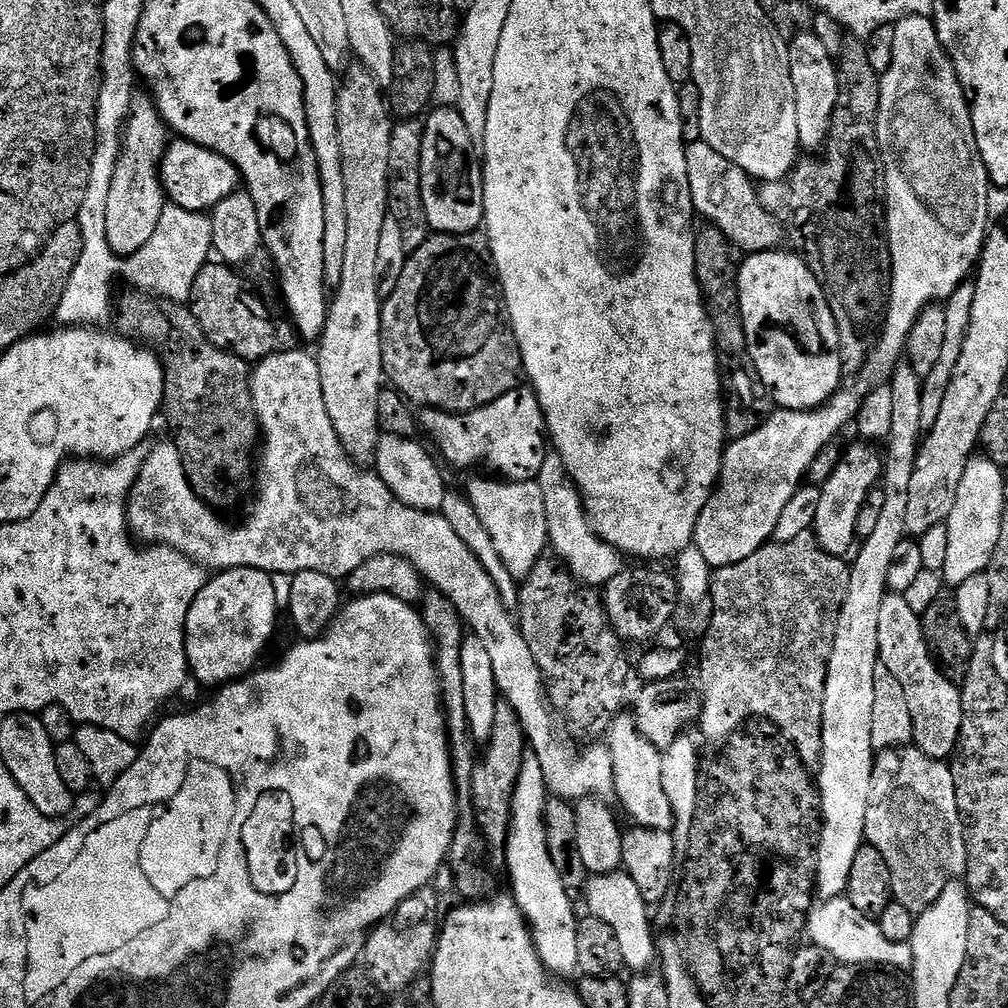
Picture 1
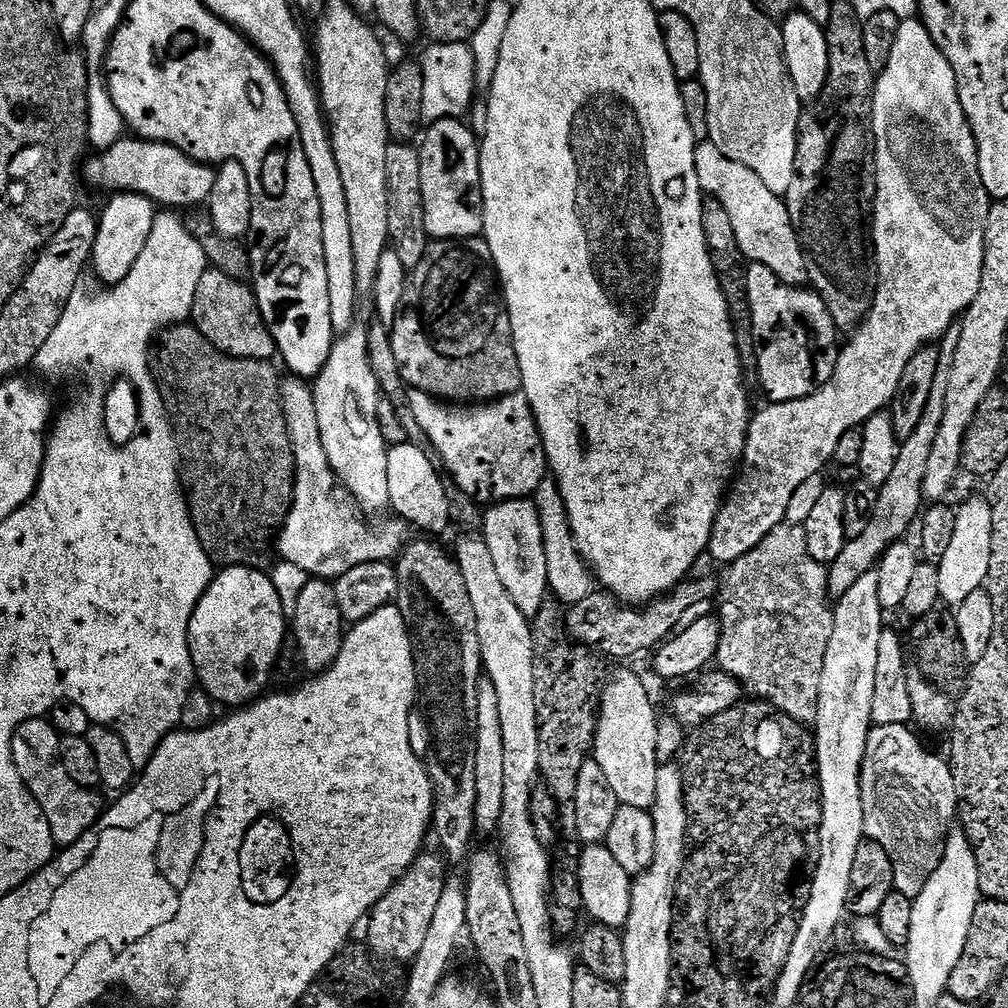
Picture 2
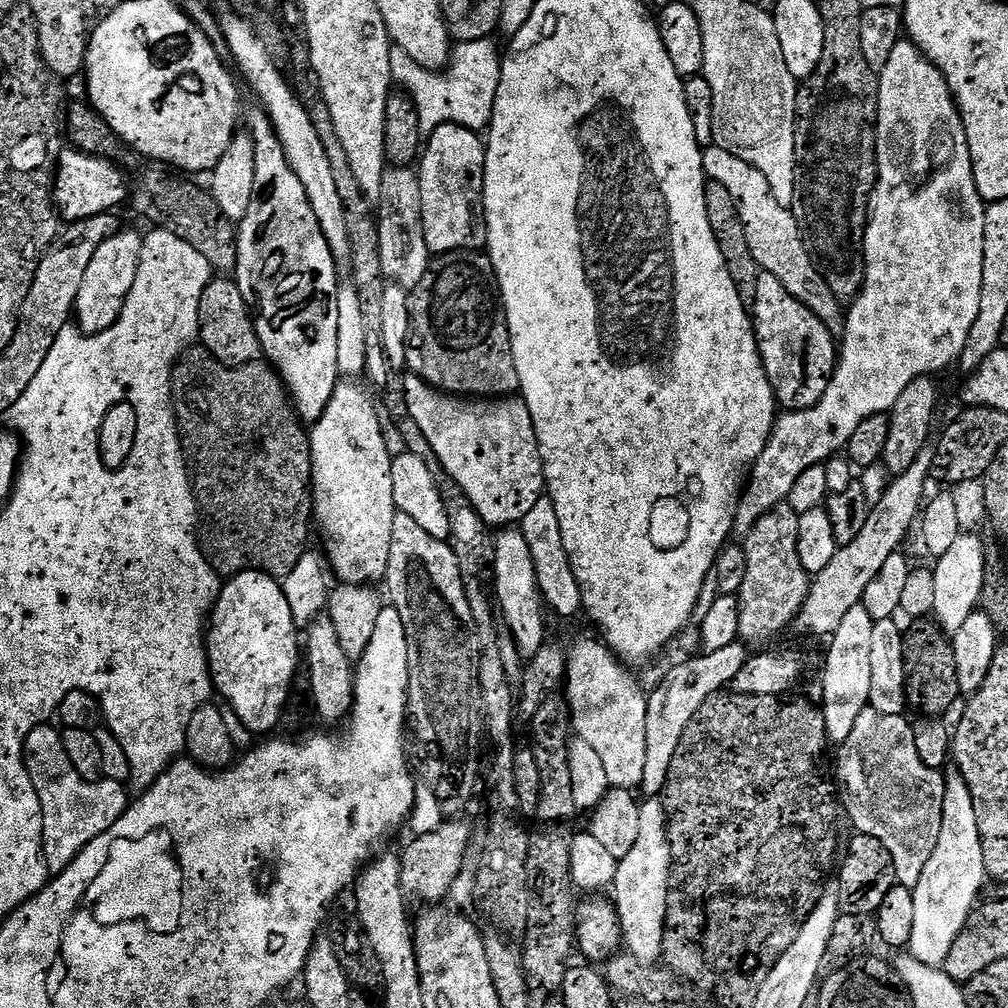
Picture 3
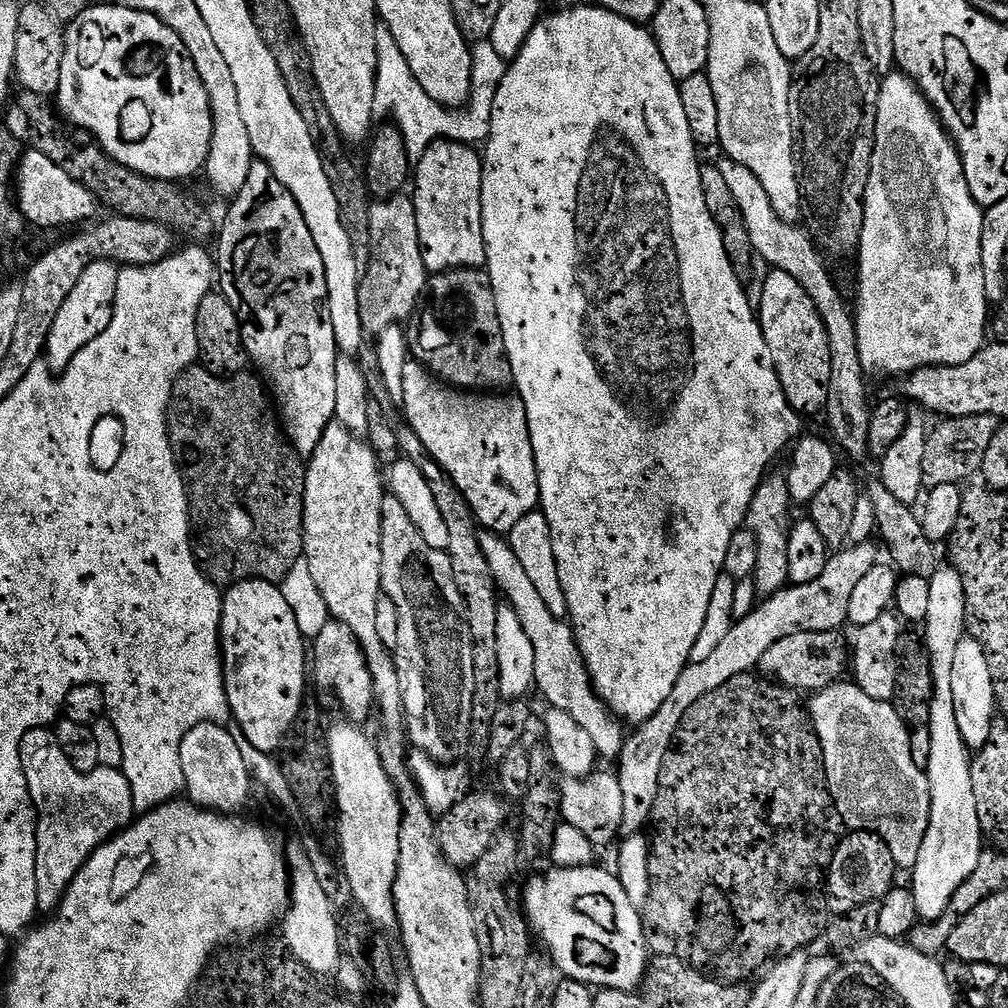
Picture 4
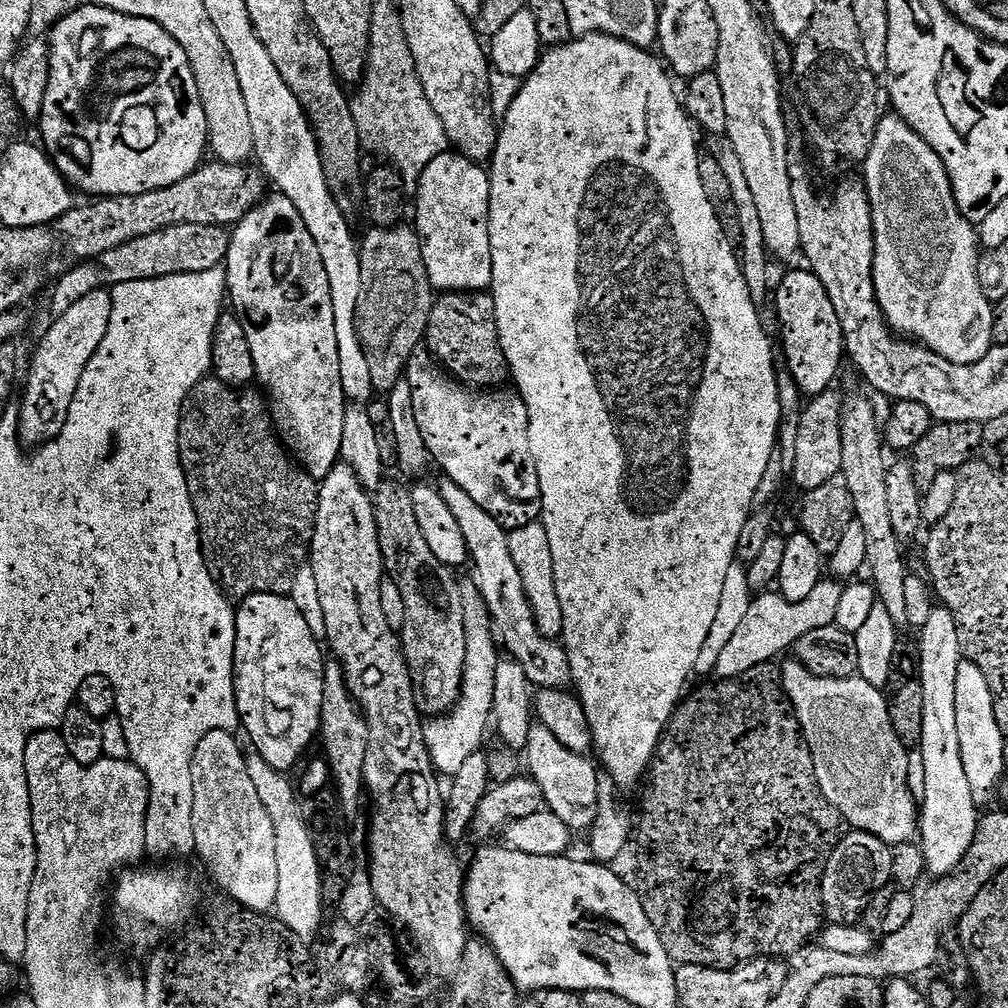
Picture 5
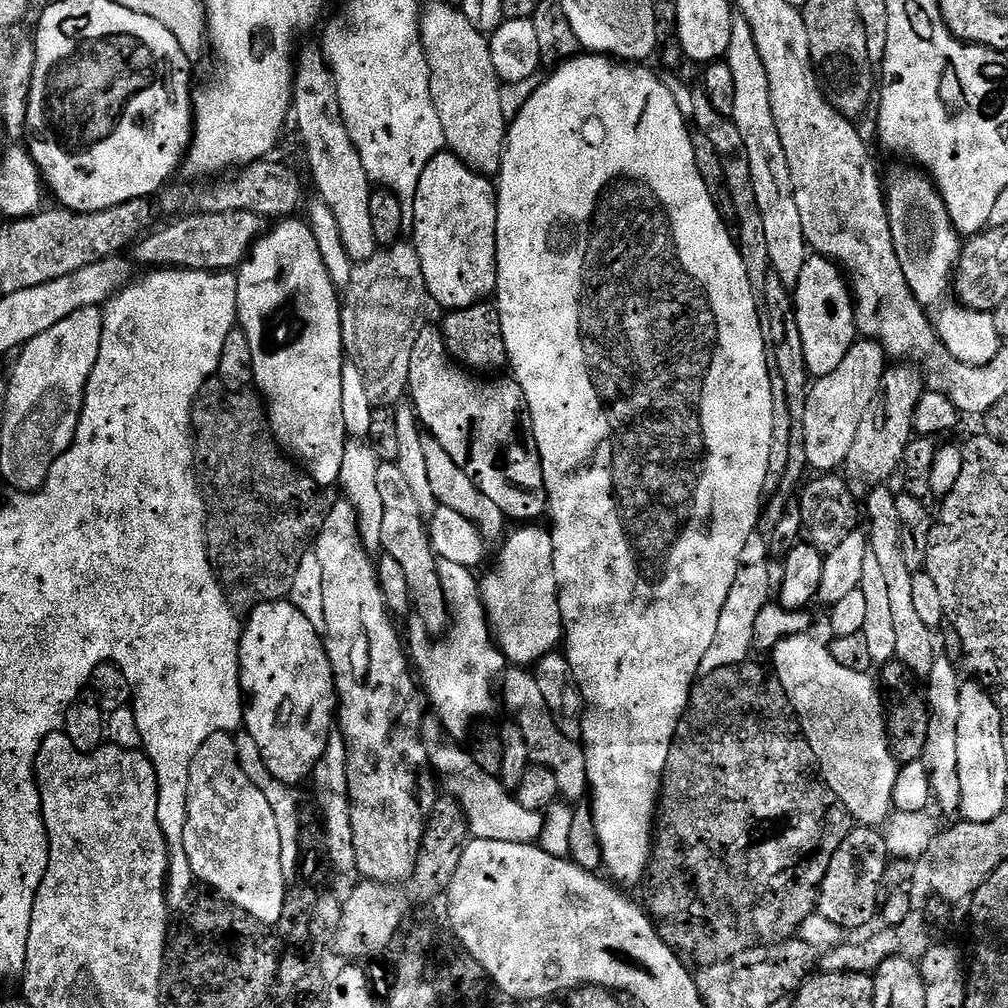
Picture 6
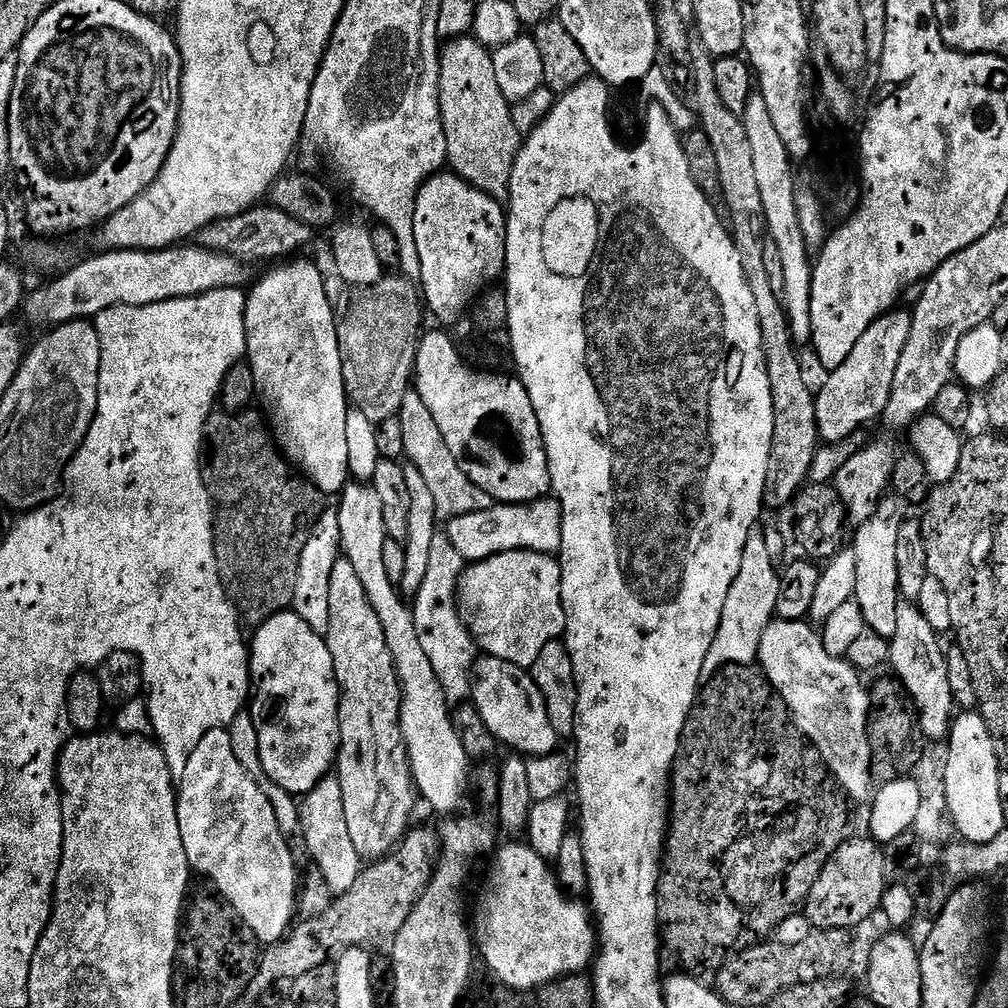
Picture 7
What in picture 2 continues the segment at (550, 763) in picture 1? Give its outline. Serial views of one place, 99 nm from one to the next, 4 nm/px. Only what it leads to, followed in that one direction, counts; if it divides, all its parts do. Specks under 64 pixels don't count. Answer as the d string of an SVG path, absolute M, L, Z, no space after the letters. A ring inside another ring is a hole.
M288 378L280 385L280 401L284 407L284 417L286 418L286 426L290 430L290 442L292 443L292 453L294 454L294 462L296 463L296 481L294 482L294 494L292 495L292 508L288 511L288 517L285 518L283 526L278 533L278 556L279 559L286 564L293 564L301 567L302 571L309 578L319 578L329 582L335 582L339 576L346 574L346 570L354 570L354 566L362 566L370 562L392 562L404 550L404 545L409 543L410 533L409 525L405 524L399 518L391 518L392 520L380 520L377 524L367 524L365 513L360 511L360 506L352 495L346 490L346 486L337 481L334 470L330 466L330 458L326 458L326 450L322 447L322 434L318 430L318 410L314 402L314 388L307 379L304 378Z

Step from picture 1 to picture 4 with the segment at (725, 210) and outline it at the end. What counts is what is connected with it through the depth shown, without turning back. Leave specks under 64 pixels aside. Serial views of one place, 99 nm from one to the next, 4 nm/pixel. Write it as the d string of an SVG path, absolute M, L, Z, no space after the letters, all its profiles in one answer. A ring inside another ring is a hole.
M723 157L717 167L726 177L726 183L734 194L734 202L738 202L738 210L742 210L742 218L746 222L746 230L750 230L750 242L754 246L757 257L764 260L777 272L790 274L810 294L828 334L830 342L830 394L826 417L832 427L831 439L839 449L848 456L869 455L868 439L872 413L868 404L868 380L862 358L858 354L858 334L856 333L856 318L850 304L844 301L832 272L828 269L829 261L825 259L819 248L808 235L807 228L799 223L791 224L778 218L778 210L770 206L770 194L765 187L741 163L736 163L728 157Z

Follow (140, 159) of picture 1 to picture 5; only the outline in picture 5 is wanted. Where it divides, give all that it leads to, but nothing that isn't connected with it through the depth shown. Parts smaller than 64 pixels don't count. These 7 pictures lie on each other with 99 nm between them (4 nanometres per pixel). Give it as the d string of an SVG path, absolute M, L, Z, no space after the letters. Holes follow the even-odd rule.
M97 290L78 298L62 318L50 326L46 335L39 337L32 365L28 368L28 385L24 388L24 401L18 404L20 427L18 435L25 445L39 446L56 439L66 426L70 414L70 404L74 394L78 394L78 382L82 382L82 370L94 358L106 329L110 327L112 294L108 290Z

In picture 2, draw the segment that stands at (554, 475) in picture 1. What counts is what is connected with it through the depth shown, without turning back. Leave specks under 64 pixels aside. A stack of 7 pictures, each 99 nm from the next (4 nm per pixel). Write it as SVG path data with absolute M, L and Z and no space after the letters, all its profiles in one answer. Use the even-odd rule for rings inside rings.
M545 478L538 486L534 499L538 518L542 522L542 538L546 546L546 574L551 595L564 606L580 603L594 591L594 577L591 568L576 548L566 514L566 506L562 502L562 494L558 490L556 481Z

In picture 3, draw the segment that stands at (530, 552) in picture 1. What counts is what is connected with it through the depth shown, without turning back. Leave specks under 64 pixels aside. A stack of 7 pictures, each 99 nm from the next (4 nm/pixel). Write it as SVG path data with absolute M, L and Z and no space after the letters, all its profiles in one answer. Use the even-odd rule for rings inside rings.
M509 526L495 533L490 576L491 572L493 578L496 579L494 600L498 605L499 615L501 617L504 615L505 626L512 631L510 639L521 657L531 658L538 653L539 648L546 641L546 635L544 635L545 609L542 607L540 587L536 581L534 560L530 558L529 547L526 546L526 540L522 538L519 527Z

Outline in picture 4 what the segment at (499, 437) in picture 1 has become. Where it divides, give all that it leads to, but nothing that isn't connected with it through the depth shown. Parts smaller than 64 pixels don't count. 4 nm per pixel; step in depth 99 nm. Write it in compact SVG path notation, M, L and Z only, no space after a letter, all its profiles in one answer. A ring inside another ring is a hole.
M409 358L403 371L405 400L402 411L409 428L422 438L426 450L450 474L450 478L465 496L475 512L476 523L481 529L497 534L507 534L526 514L537 511L540 503L540 483L530 442L526 406L516 394L477 394L445 384L432 375L419 359Z

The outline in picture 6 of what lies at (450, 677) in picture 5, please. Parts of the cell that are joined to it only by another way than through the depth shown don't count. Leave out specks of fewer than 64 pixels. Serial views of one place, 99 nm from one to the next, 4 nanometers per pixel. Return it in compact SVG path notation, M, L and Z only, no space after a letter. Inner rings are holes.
M396 463L378 466L378 491L382 497L383 555L395 558L401 564L410 585L414 616L424 623L426 631L444 634L449 629L448 606L439 582L438 557L428 537L426 513L418 506L418 498L414 498L406 474L402 474Z

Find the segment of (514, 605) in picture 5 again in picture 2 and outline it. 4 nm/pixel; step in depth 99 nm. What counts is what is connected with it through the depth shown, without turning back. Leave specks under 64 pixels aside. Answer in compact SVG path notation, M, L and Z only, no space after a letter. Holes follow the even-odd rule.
M616 672L612 676L612 681L603 685L602 691L598 697L598 715L596 718L596 742L594 745L594 759L598 762L598 766L602 766L602 771L606 773L606 779L610 781L610 790L614 790L614 794L620 799L621 804L626 806L634 806L635 808L651 809L654 802L654 789L658 786L658 770L661 766L661 760L658 758L656 751L658 750L658 715L656 716L656 708L652 705L652 696L648 693L648 688L635 676L632 672Z

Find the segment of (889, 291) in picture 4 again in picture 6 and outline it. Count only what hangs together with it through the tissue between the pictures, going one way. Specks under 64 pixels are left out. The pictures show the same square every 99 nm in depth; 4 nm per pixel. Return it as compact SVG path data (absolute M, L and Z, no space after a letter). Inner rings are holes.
M908 167L912 168L896 168L886 176L890 230L898 262L902 262L902 274L906 274L906 282L919 304L926 310L936 308L934 327L946 350L967 364L989 364L1002 347L1002 337L994 326L992 314L976 312L950 298L954 273L960 262L962 237L950 218L942 194L936 189L935 180L919 167Z

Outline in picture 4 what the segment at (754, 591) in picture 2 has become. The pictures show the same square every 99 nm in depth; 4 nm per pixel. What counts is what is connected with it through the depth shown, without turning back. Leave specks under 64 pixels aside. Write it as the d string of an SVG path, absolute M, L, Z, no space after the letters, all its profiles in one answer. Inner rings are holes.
M769 474L758 486L752 504L748 507L746 528L753 532L758 542L758 564L754 575L756 591L764 598L773 596L776 592L781 592L789 583L790 534L794 523L792 503L787 475L775 476L775 474Z

